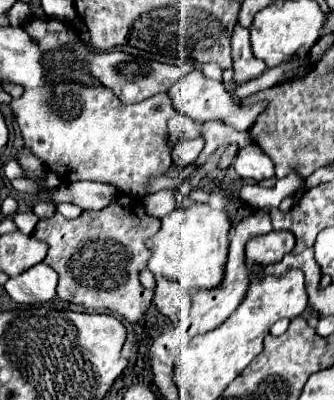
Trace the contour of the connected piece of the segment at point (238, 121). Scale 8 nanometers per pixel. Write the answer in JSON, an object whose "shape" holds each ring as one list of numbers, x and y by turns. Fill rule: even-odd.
{"shape":[[194,69,192,73,184,75,184,77,168,91,168,95,172,97,174,107,178,107,178,109,182,111,182,115,188,115,190,119,198,119,200,123,220,119,220,121,224,121,226,125,234,127,236,131,246,131,246,129,252,125,252,119,256,119,256,115,262,111,262,103,240,109,240,105,238,105,238,103,230,97,230,93,224,89,222,81,214,81,214,79,204,77,204,73,202,73,200,69]]}

